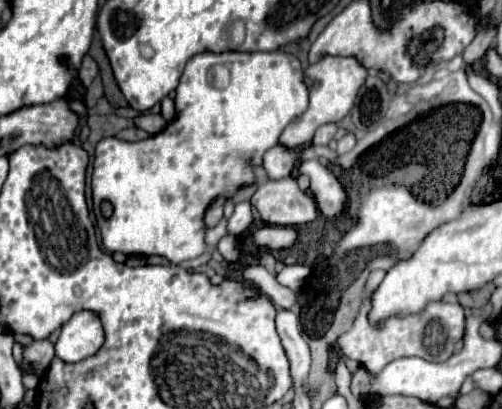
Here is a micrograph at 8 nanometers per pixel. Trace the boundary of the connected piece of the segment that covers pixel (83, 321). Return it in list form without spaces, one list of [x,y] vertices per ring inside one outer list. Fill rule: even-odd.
[[[81,310],[71,316],[55,342],[55,354],[65,362],[81,362],[93,356],[103,346],[101,318],[91,310]]]

